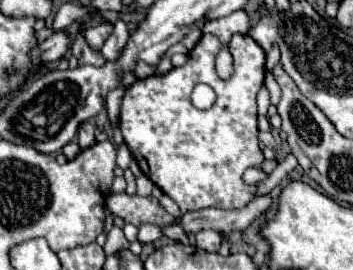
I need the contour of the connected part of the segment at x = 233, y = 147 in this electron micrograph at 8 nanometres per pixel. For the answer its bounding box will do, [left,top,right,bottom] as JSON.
[119,33,265,215]

